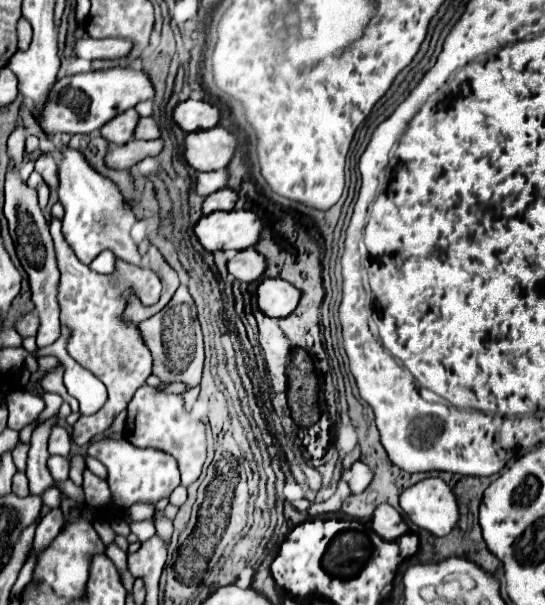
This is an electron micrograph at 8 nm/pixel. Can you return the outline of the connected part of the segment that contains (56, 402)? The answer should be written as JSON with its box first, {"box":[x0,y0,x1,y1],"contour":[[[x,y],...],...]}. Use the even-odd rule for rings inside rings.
{"box":[36,392,63,423],"contour":[[[46,392],[42,396],[42,399],[46,404],[46,408],[44,409],[42,414],[40,414],[40,416],[38,417],[38,420],[36,420],[37,423],[43,422],[46,419],[55,415],[59,411],[63,403],[62,397],[55,393]]]}

